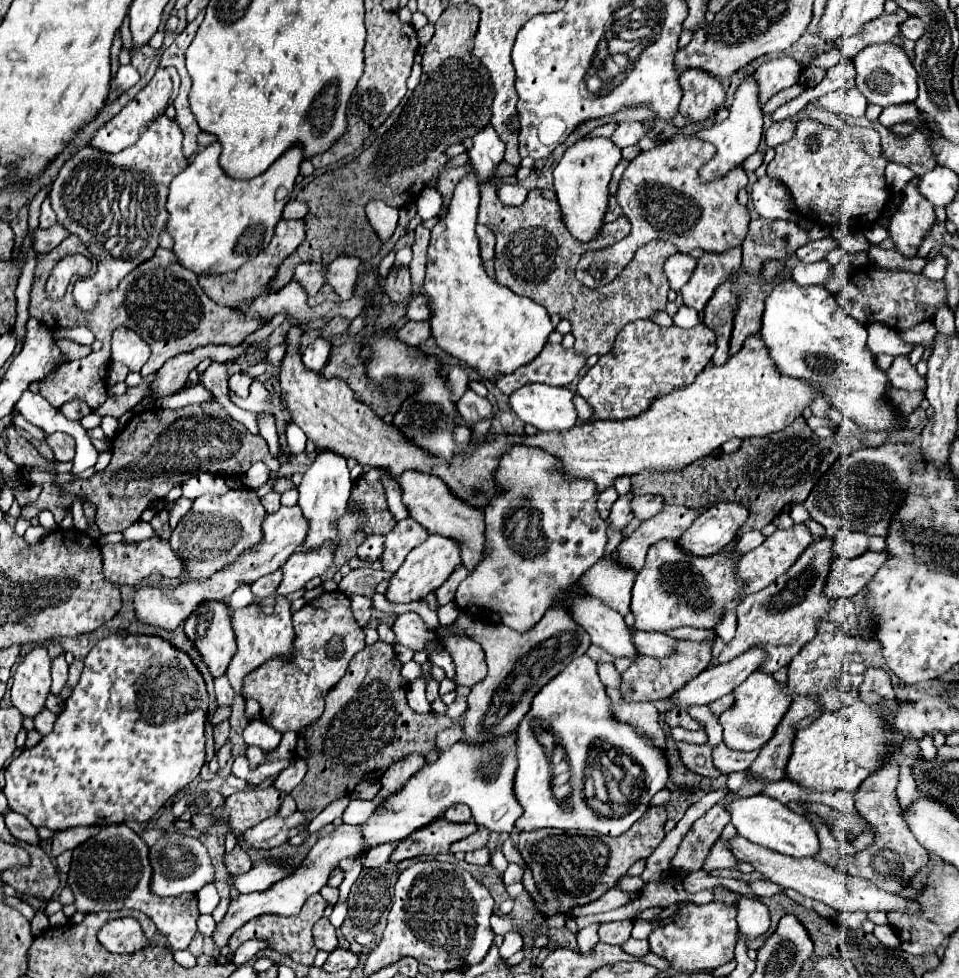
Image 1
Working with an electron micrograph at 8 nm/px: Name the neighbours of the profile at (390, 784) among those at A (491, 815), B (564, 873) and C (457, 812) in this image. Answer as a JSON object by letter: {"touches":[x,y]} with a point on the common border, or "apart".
{"A":{"touches":[405,782]},"B":"apart","C":"apart"}

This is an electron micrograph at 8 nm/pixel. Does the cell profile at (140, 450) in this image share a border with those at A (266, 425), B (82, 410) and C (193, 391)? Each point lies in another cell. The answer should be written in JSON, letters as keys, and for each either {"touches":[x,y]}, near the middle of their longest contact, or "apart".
{"A":{"touches":[268,446]},"B":"apart","C":{"touches":[193,403]}}

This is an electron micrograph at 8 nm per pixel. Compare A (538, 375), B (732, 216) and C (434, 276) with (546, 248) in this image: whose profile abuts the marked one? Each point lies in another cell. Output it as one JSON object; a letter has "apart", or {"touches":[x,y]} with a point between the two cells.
{"A":{"touches":[579,353]},"B":{"touches":[623,265]},"C":{"touches":[523,296]}}

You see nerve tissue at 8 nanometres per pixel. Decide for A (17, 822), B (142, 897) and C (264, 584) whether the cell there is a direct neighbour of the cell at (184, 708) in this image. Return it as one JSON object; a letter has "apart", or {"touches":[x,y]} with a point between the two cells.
{"A":{"touches":[24,817]},"B":{"touches":[113,823]},"C":"apart"}

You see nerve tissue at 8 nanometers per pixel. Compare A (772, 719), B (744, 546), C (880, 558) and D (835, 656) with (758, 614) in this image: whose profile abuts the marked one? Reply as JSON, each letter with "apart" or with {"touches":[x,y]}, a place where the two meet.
{"A":{"touches":[766,672]},"B":"apart","C":{"touches":[827,579]},"D":{"touches":[807,643]}}

